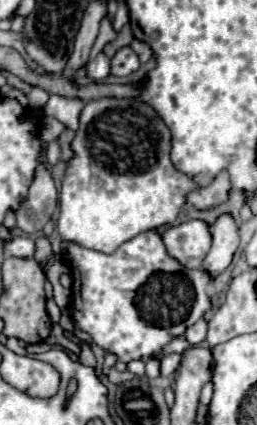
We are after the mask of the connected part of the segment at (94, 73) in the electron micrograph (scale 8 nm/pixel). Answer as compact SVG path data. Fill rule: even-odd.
M101 53L87 63L87 77L93 81L103 81L109 75L109 59Z

